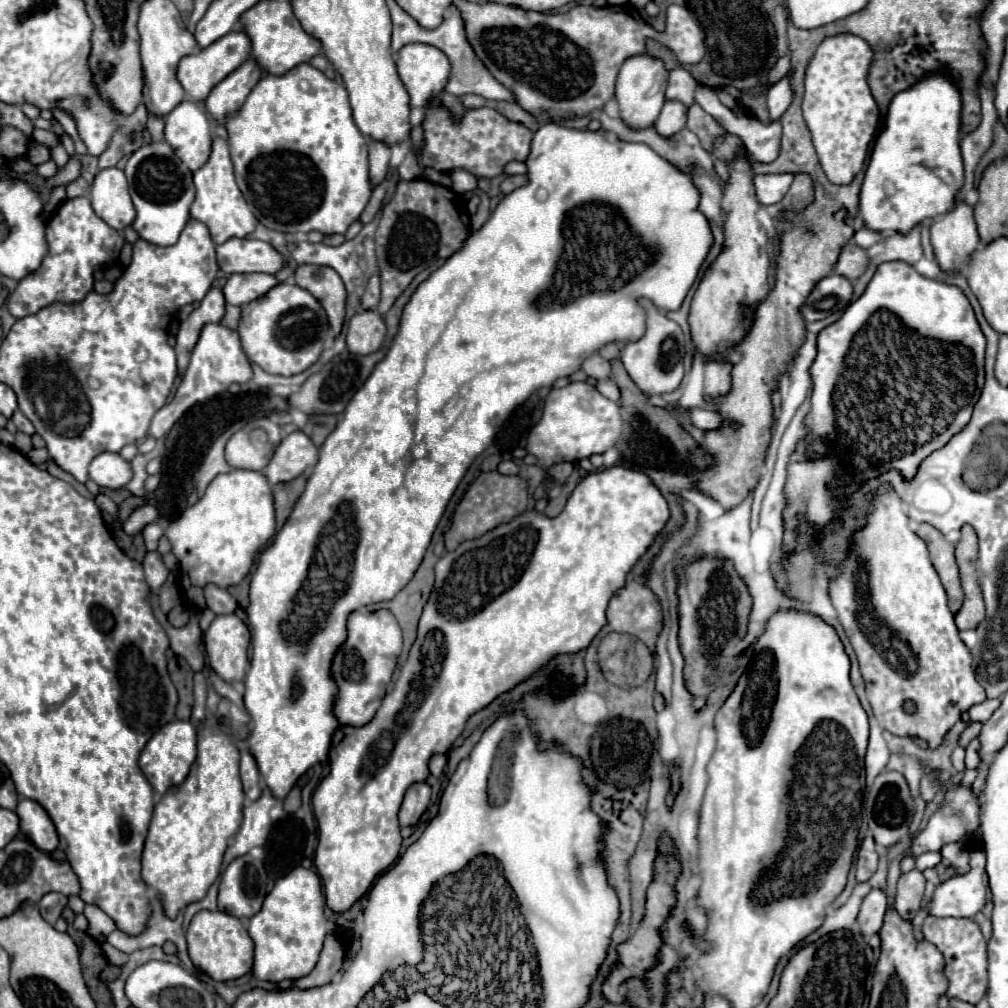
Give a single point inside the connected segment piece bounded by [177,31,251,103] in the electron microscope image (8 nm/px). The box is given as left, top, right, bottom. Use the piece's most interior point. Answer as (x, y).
(198, 73)

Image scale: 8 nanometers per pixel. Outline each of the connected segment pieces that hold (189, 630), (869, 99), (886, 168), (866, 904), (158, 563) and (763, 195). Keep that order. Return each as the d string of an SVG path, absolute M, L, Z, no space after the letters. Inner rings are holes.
M191 611L191 621L189 621L187 627L177 629L177 627L165 625L167 637L169 637L169 641L171 641L171 649L173 649L177 655L181 655L181 657L189 663L189 667L191 667L195 673L203 671L203 667L205 667L205 659L203 659L203 655L201 655L201 651L199 651L199 647L197 647L199 637L201 637L199 617L201 617L201 613Z
M835 35L821 41L805 71L803 117L813 135L813 145L817 149L821 167L831 183L851 183L851 179L863 169L869 154L869 145L877 133L879 107L867 85L871 61L873 61L873 49L869 47L867 41L863 41L857 35Z
M937 71L935 75L927 75L927 79L923 79L915 87L901 91L891 101L885 119L885 129L879 133L875 147L871 151L869 167L865 171L865 179L859 195L857 215L867 229L877 233L897 231L905 235L921 221L933 219L951 209L957 191L963 185L963 161L959 151L961 97L959 97L959 89L949 79L951 77L945 71Z
M871 889L869 895L863 899L859 911L859 925L863 935L873 935L883 927L883 917L887 911L887 895L883 889Z
M149 551L143 559L143 569L145 569L145 579L153 591L159 591L161 585L167 581L169 571L165 569L161 555L157 551Z
M783 173L783 175L759 175L755 185L757 191L757 201L761 205L773 205L779 203L783 199L783 195L787 193L791 181L795 175L791 173Z

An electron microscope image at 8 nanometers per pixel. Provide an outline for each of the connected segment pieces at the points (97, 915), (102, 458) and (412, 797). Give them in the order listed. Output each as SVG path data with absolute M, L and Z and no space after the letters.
M89 905L87 907L87 921L89 921L89 935L91 937L99 937L99 935L109 935L111 931L115 931L117 929L117 925L115 925L115 921L103 911L103 909L99 909L97 905Z
M101 453L89 465L89 479L93 479L99 487L121 489L131 477L133 471L119 453Z
M427 783L411 785L405 793L405 799L403 799L403 805L399 811L399 823L403 827L415 825L421 819L423 811L427 809L429 799L431 799L431 787Z

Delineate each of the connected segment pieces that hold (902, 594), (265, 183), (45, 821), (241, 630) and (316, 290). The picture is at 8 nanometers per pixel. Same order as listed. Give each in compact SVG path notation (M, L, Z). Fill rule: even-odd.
M881 491L875 499L875 509L869 525L853 535L849 557L841 565L841 577L829 585L831 603L837 609L839 623L849 637L859 659L865 679L867 699L879 725L899 737L921 737L931 749L937 749L949 729L961 719L961 713L987 699L985 689L975 679L973 657L959 637L953 613L947 607L947 593L939 575L929 561L929 551L923 539L909 529L909 517L903 511L901 499L891 491ZM905 701L915 703L915 711L905 711Z
M301 63L287 75L265 75L253 87L239 115L235 115L235 119L227 119L227 131L237 185L251 213L265 227L283 233L319 231L323 235L331 235L345 233L363 213L371 197L367 139L353 121L345 87L327 79L319 69Z
M23 799L17 805L15 813L21 819L21 833L25 835L27 841L33 841L37 849L45 853L53 853L59 847L57 829L49 819L47 811L39 803L31 799Z
M219 615L205 633L207 659L227 683L237 683L249 667L249 629L237 615Z
M303 265L295 269L295 283L315 295L327 313L331 329L339 333L345 321L345 287L341 277L329 267L313 269L313 265Z

